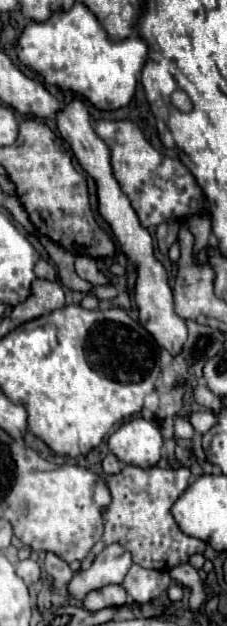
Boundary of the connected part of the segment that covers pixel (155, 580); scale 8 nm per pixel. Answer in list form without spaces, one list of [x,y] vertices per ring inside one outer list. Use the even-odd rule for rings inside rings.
[[[133,564],[123,580],[123,588],[129,598],[137,604],[145,604],[149,600],[159,598],[171,584],[171,576],[165,570],[147,570],[139,564]]]

